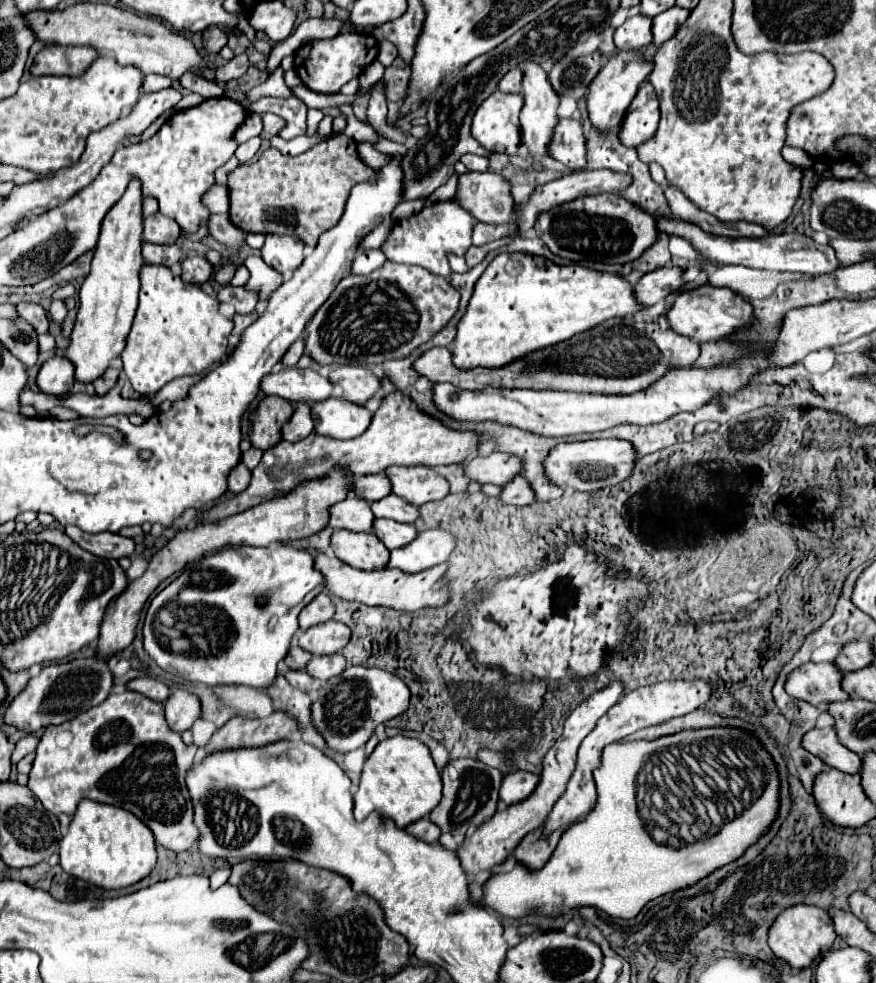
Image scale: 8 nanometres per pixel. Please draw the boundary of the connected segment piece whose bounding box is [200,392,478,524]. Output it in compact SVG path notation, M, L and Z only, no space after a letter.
M392 392L388 394L376 414L372 416L372 424L364 434L358 438L352 438L350 442L346 440L332 440L326 436L316 436L310 434L308 438L300 442L286 442L280 440L276 446L264 452L260 464L252 470L252 480L248 488L240 494L236 494L230 500L222 500L208 508L202 514L200 524L204 522L216 522L226 516L244 512L252 506L258 506L262 502L286 496L290 490L300 486L302 482L314 480L314 478L324 478L324 474L330 474L332 468L342 466L346 474L352 476L362 476L362 474L380 474L384 468L392 464L400 466L438 466L438 464L464 464L470 460L470 456L476 454L478 448L478 438L474 432L454 432L442 426L442 422L418 412L412 408L412 402L406 394L402 392Z

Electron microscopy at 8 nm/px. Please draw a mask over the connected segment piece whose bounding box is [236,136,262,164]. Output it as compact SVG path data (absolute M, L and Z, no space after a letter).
M254 136L254 138L250 138L250 140L246 140L246 142L238 146L238 150L236 150L236 156L238 156L240 164L248 162L248 160L250 160L250 158L256 154L256 150L260 148L261 142L262 138L260 138L260 136Z

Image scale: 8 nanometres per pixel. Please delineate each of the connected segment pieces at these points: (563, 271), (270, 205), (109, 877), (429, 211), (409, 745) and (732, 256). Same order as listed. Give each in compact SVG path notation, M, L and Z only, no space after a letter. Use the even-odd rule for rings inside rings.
M500 252L476 282L468 308L464 316L458 320L456 338L450 352L452 352L454 364L462 370L464 368L502 368L514 362L514 358L524 358L526 354L532 354L534 350L554 346L554 342L564 342L566 338L572 338L574 334L582 334L610 318L616 318L616 316L624 318L628 314L632 316L640 310L644 310L644 306L636 302L630 282L618 272L600 272L600 270L578 266L578 264L558 266L552 260L546 260L542 256L532 256L524 252L514 252L514 254ZM514 262L518 262L520 266L518 272L508 270L508 266L514 266Z
M334 134L314 148L306 150L300 156L284 156L276 148L268 148L256 162L238 166L228 174L228 190L230 190L230 222L244 232L258 232L258 234L280 234L280 236L294 236L306 244L306 250L314 250L318 238L328 228L336 226L340 220L350 190L358 182L368 182L376 170L366 166L356 152L356 142L344 134Z
M80 802L70 822L68 834L60 842L62 868L86 882L106 890L118 890L148 876L156 866L156 842L152 830L120 806L100 802Z
M438 202L432 204L430 208L424 208L418 214L412 214L410 218L396 220L392 230L388 232L386 240L382 242L380 250L390 262L398 264L416 264L432 274L438 276L450 276L450 266L448 266L448 252L454 252L456 256L464 256L464 252L470 248L470 234L476 224L476 218L460 208L456 202Z
M392 736L392 738L386 738L384 742L380 742L364 764L360 786L354 794L354 816L356 816L356 820L364 820L368 814L378 812L384 820L394 820L398 828L406 828L410 822L416 822L418 818L428 816L438 806L440 798L442 798L442 778L430 756L428 746L416 738Z
M658 218L658 230L666 234L674 234L686 238L700 254L710 260L724 264L740 264L748 268L760 270L778 270L778 272L802 272L802 274L830 274L840 268L840 260L836 258L836 250L830 244L818 244L810 236L804 234L778 234L764 238L726 238L704 232L702 228L688 222L674 222L668 218Z

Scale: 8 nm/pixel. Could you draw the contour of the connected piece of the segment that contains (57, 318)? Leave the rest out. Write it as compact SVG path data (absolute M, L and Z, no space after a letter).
M54 300L52 304L50 304L50 310L48 310L48 318L52 320L52 322L56 322L56 324L62 324L62 320L66 318L66 306L64 306L64 302L62 300Z

